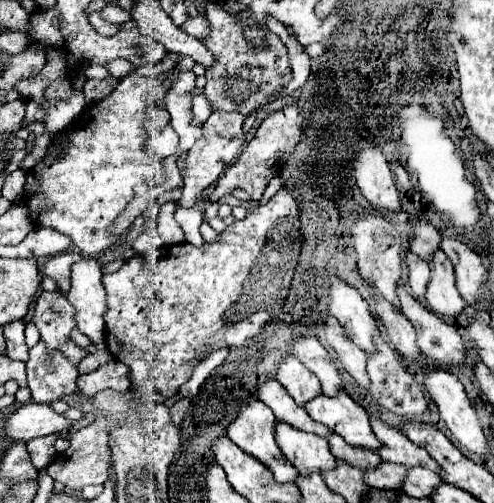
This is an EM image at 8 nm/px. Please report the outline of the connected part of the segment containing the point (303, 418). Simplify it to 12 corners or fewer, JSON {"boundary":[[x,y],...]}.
{"boundary":[[271,379],[257,385],[259,399],[295,429],[329,437],[285,387]]}

